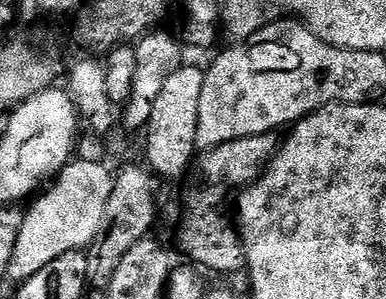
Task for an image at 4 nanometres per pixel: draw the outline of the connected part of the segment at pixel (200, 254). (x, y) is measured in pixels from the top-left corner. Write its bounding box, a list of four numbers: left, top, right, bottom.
[177,134,279,275]

